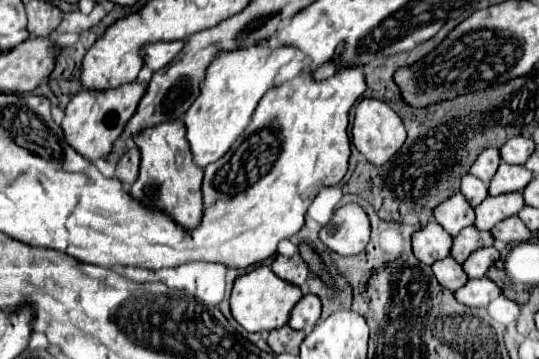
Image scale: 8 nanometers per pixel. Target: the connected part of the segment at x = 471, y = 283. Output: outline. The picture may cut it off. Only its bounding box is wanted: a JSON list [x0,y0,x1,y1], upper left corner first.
[454,278,500,306]

